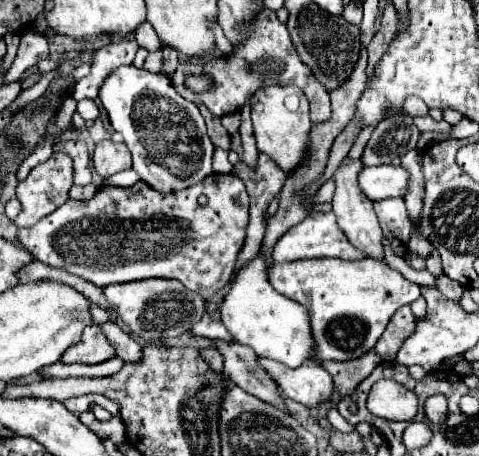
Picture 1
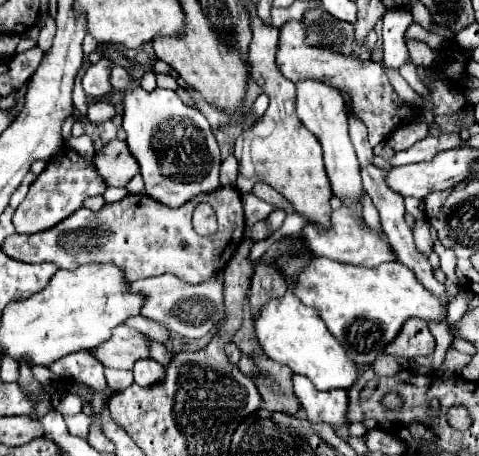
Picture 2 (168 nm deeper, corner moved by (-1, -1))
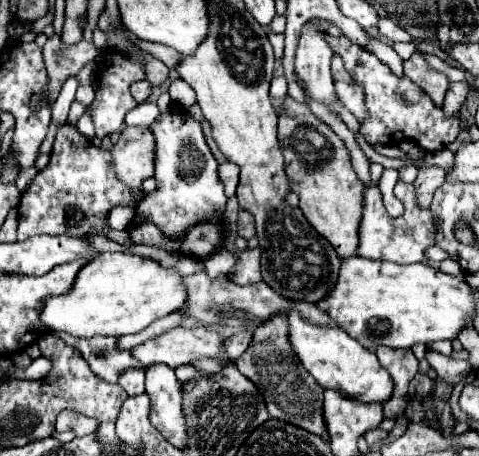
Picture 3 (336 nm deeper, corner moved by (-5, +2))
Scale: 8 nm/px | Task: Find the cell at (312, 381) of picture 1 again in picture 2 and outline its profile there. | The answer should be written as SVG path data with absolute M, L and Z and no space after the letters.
M293 374L293 390L299 398L309 422L327 422L331 426L347 424L347 392L343 388L335 390L315 390L313 382L305 376Z

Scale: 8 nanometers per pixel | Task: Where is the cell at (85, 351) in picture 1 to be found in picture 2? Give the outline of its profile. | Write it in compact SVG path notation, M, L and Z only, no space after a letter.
M123 324L111 332L111 338L107 342L93 348L91 354L105 368L123 368L123 370L131 370L133 362L139 358L149 358L145 336Z

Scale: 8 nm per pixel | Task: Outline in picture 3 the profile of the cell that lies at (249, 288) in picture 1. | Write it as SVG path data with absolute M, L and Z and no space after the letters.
M297 311L289 313L289 341L303 367L325 387L341 391L345 397L361 403L387 403L393 397L395 383L381 367L375 353L367 351L359 341L351 339L341 327L311 327Z

